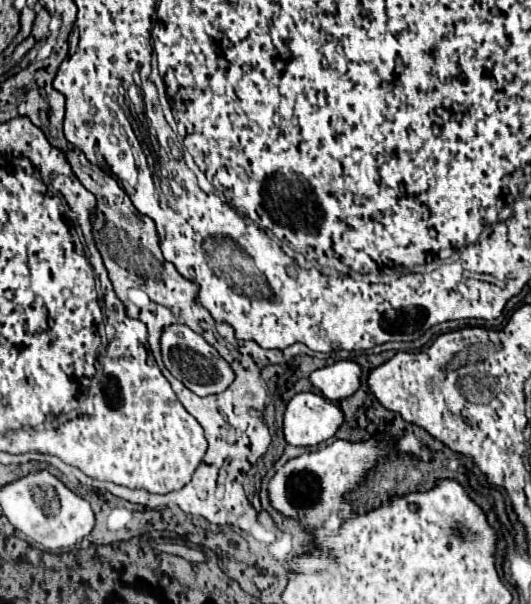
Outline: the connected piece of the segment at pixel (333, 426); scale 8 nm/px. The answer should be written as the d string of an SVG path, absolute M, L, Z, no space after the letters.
M296 393L284 411L284 439L290 445L312 447L334 437L344 421L342 411L318 393Z

